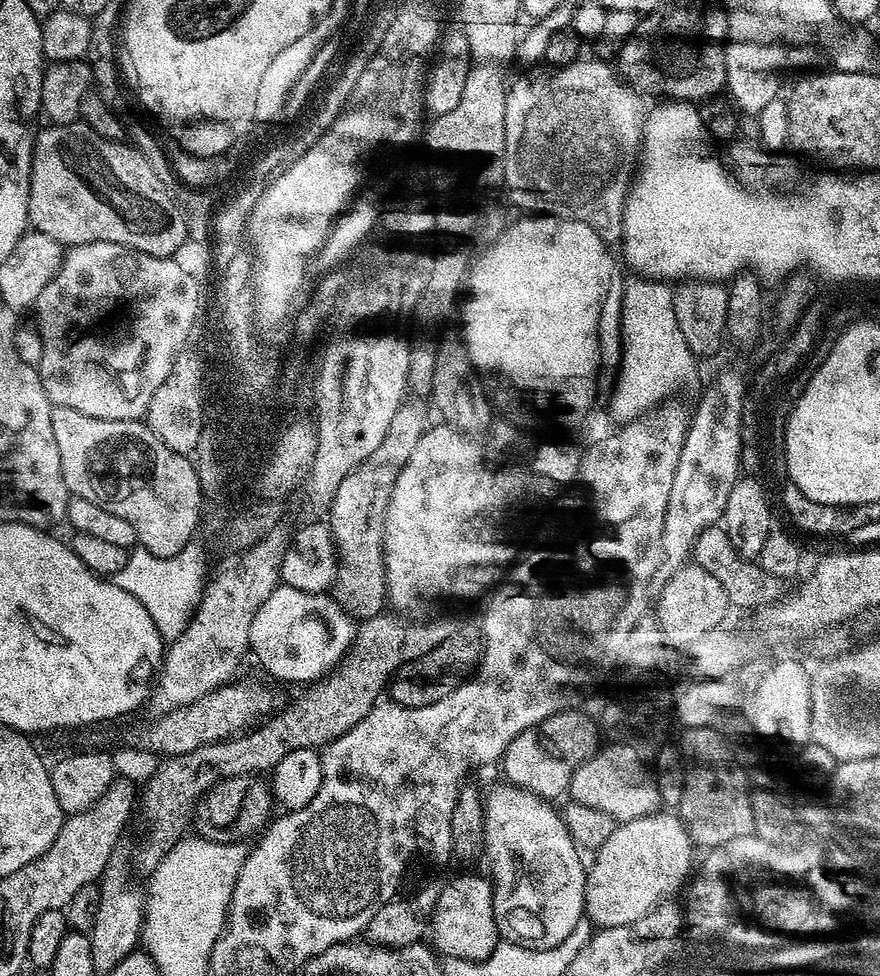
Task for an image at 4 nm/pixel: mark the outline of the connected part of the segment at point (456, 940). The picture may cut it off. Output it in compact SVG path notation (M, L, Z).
M456 876L445 883L432 911L430 940L437 953L454 960L487 960L496 951L498 933L492 905L491 879L480 876Z

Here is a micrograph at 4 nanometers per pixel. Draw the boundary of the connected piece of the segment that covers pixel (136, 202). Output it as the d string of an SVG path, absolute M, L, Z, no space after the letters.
M80 118L69 124L49 123L47 127L41 132L39 129L32 140L28 223L35 231L50 234L65 246L110 242L151 256L172 258L179 253L189 239L183 211L173 193L168 193L165 177L154 170L139 148L123 139L103 137Z

